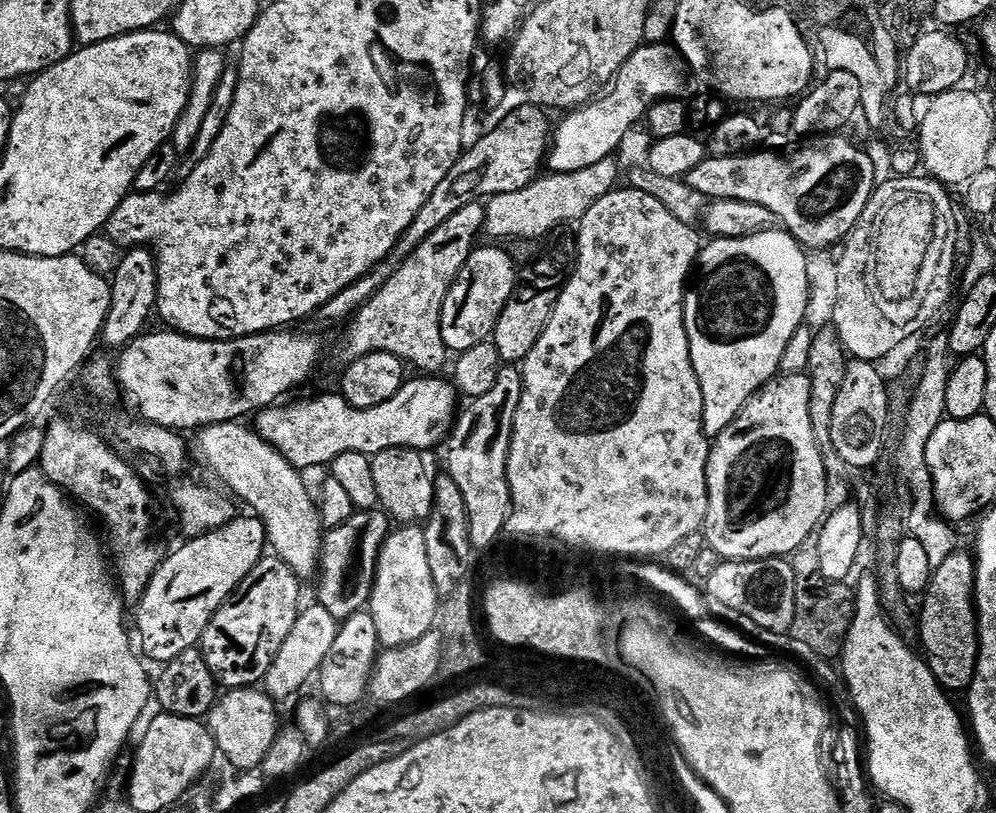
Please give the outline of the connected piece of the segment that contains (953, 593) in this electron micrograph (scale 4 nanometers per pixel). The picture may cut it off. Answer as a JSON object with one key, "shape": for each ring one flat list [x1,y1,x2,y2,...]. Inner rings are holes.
{"shape":[[957,550,950,558,932,573,932,580,927,591,923,593,922,608,918,610,918,639,924,643,926,663,932,669,937,684,949,693,963,693,972,684,976,673,976,660,980,656,980,641,978,639,978,617,976,614,976,561,971,551]]}

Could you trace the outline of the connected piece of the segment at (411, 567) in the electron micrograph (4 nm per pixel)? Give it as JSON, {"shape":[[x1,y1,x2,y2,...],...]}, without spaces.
{"shape":[[403,525,381,545,378,568,373,575,373,586,368,613,377,630,378,642,385,649,414,643,433,631,440,616,439,592,429,562,425,529,419,525]]}

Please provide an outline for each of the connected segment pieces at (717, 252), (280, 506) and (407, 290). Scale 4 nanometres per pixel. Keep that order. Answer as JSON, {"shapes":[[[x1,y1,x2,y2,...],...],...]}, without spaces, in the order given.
{"shapes":[[[763,230,744,237,712,238,702,248,703,259,712,260,712,265,709,266,708,273,705,274,704,281,701,282,700,289,696,292,696,317,693,320,691,317,688,324,688,345,690,346,690,358,696,371,696,377,701,390,704,391,704,434,709,438,721,436,724,431,731,428,736,420,736,415,744,409,745,404,781,371,780,363,783,362,784,355,788,352,788,343,795,338,796,331,805,323,807,304,810,299,810,285,808,282,809,257,806,255,805,249,797,244,791,232,787,230,774,231]],[[233,422,231,424,211,424,208,428,199,429,200,452,204,455,204,460,216,471,216,476,235,497,241,501,245,500,249,504,251,511,264,524,268,531,268,544,271,551,279,556,281,560,296,571,297,576,307,578,317,575,321,567,321,541,322,525,320,509,317,501,312,501,312,496,308,493,308,488,304,485,301,469,295,468,290,461,282,455,273,444,267,444,261,438,255,427,249,426,244,422]],[[473,202,462,206,438,230,434,230,415,248,404,264,370,298,363,304,350,321,351,331,360,334,360,331,372,332,373,352,389,352,400,360,412,364,416,370,440,370,444,359,450,356,450,349,444,345,440,333,440,311,444,308,444,300,452,289,456,275,468,260,473,248,477,247,476,240,485,231,485,205]]]}

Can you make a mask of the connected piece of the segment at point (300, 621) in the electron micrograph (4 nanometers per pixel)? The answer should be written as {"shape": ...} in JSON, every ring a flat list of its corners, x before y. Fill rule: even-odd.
{"shape":[[318,602,313,603,313,606,310,607,307,605,297,615,296,622,291,628,286,642,283,643,279,654,276,655,265,676,265,692,272,699,280,702,280,700,294,695,311,677,313,679,319,673,328,652,332,649,339,629,339,621,336,621,324,606]]}

